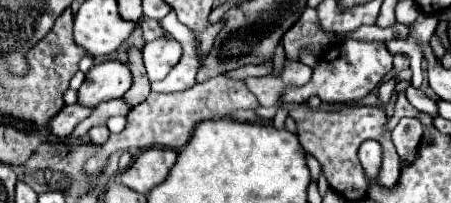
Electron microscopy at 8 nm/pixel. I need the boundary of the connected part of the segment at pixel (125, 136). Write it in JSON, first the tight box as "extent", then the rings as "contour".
{"extent":[85,77,259,175],"contour":[[[215,77],[209,79],[205,83],[197,83],[187,91],[181,93],[149,93],[149,99],[145,99],[143,103],[139,103],[137,107],[133,107],[127,115],[127,125],[119,135],[111,135],[107,139],[107,143],[103,145],[103,149],[89,157],[85,171],[87,175],[97,175],[107,157],[119,149],[149,149],[149,147],[171,147],[175,151],[179,151],[181,147],[187,145],[189,137],[193,135],[193,129],[207,119],[223,119],[229,117],[231,113],[239,111],[239,109],[251,109],[255,111],[259,107],[257,97],[247,89],[247,85],[243,81],[235,81],[235,79],[225,79],[225,77]]]}

